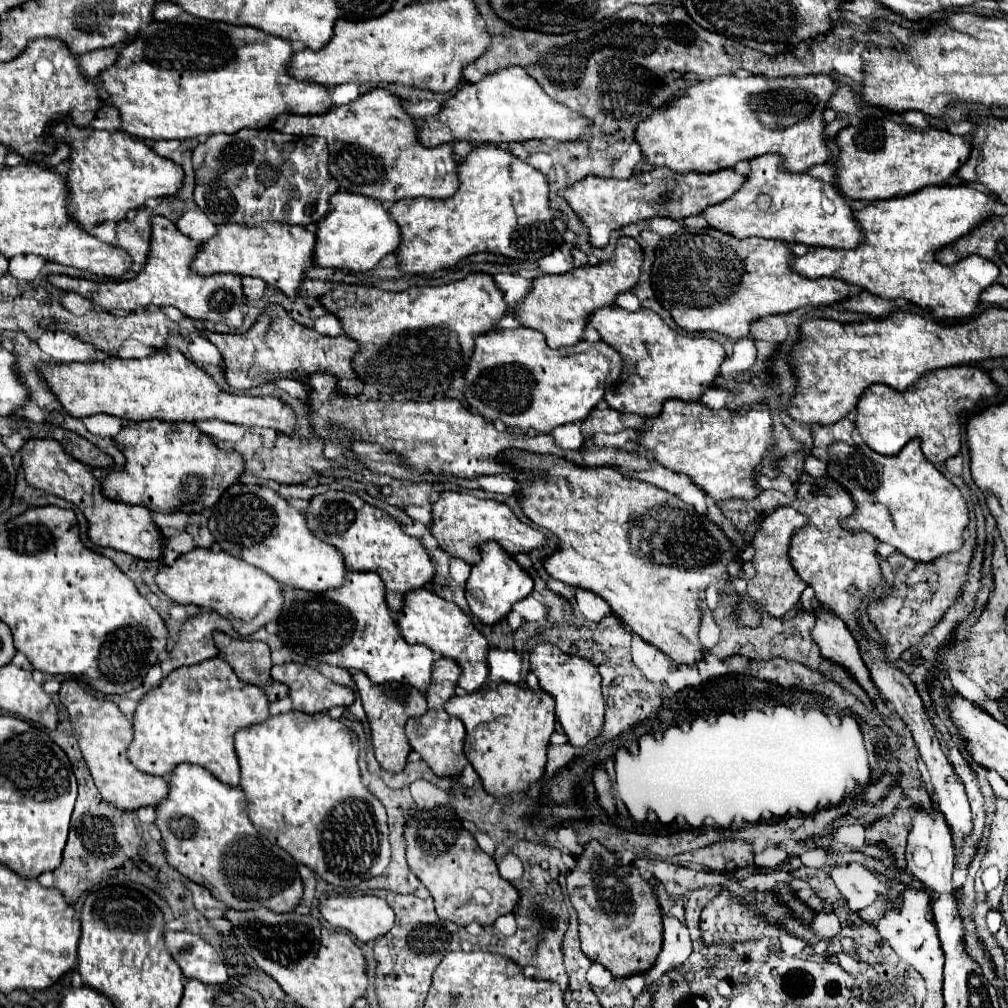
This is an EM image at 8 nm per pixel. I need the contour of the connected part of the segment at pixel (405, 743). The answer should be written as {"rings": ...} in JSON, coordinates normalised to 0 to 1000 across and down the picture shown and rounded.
{"rings":[[[350,667],[352,681],[356,685],[360,702],[364,706],[364,714],[368,718],[368,728],[370,728],[370,742],[372,742],[372,752],[378,758],[380,764],[386,766],[398,766],[404,758],[404,750],[408,746],[408,738],[402,730],[402,718],[406,712],[420,710],[424,706],[424,694],[422,688],[416,687],[410,681],[396,679],[396,677],[384,677],[384,679],[370,679],[362,669]]]}

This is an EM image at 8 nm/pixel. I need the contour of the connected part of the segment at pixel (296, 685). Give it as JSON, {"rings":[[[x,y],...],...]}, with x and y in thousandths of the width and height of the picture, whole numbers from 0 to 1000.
{"rings":[[[285,657],[269,663],[269,671],[287,681],[291,702],[305,708],[326,704],[328,700],[348,700],[352,688],[348,683],[338,681],[305,659]]]}

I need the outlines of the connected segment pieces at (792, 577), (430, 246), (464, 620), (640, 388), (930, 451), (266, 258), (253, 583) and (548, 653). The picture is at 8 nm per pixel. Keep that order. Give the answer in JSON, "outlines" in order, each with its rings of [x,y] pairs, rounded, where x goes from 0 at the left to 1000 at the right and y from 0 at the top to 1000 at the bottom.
{"outlines":[[[[771,502],[765,510],[761,510],[755,518],[753,528],[749,530],[747,538],[749,538],[749,552],[747,552],[747,560],[749,560],[749,575],[741,575],[741,587],[753,595],[755,605],[747,603],[739,593],[735,595],[735,601],[731,605],[731,619],[735,621],[751,621],[753,613],[757,607],[765,609],[765,611],[777,611],[783,605],[789,603],[789,599],[795,593],[795,587],[801,583],[801,577],[797,577],[793,573],[793,569],[789,567],[785,554],[783,554],[783,544],[785,544],[785,534],[791,526],[795,526],[797,522],[803,520],[803,514],[797,512],[795,508],[791,508],[785,502]]],[[[489,143],[475,145],[457,161],[455,181],[457,185],[453,192],[443,198],[396,198],[386,206],[400,234],[396,244],[396,264],[402,272],[430,272],[439,266],[449,266],[459,256],[475,250],[533,260],[535,256],[547,252],[551,246],[559,244],[559,232],[563,228],[563,222],[557,220],[557,210],[545,204],[545,179],[519,157]]],[[[422,583],[410,585],[410,587],[404,589],[400,605],[394,609],[394,621],[396,621],[398,629],[404,633],[404,637],[422,639],[430,647],[455,657],[455,661],[459,665],[459,669],[455,673],[455,681],[461,687],[473,687],[483,679],[483,675],[485,675],[483,651],[485,651],[485,645],[487,645],[485,637],[471,623],[467,611],[461,609],[451,597],[439,595],[439,593],[432,591],[428,585],[422,585]]],[[[612,304],[610,308],[594,308],[594,312],[586,315],[586,323],[590,323],[596,335],[602,341],[610,343],[622,359],[622,367],[616,381],[612,381],[612,385],[602,387],[599,393],[604,403],[614,409],[650,415],[656,411],[658,399],[662,395],[686,399],[693,397],[699,387],[709,385],[709,377],[715,371],[713,365],[721,355],[719,345],[711,337],[701,333],[674,331],[654,312],[642,306],[636,306],[632,310],[624,310]]],[[[969,363],[936,365],[936,367],[918,371],[910,381],[906,381],[898,389],[890,389],[890,387],[884,387],[882,383],[874,383],[874,381],[862,383],[856,389],[856,395],[852,395],[848,423],[854,429],[858,440],[876,452],[890,452],[902,437],[912,435],[918,454],[922,458],[930,460],[930,458],[938,458],[939,454],[949,452],[953,448],[953,417],[955,417],[955,413],[963,411],[973,399],[985,397],[989,391],[991,391],[991,381],[981,373],[981,369],[977,369]]],[[[265,222],[265,224],[217,224],[217,232],[201,242],[199,252],[195,252],[191,260],[191,268],[207,274],[207,272],[239,272],[253,274],[263,278],[267,284],[277,286],[285,296],[293,298],[297,284],[303,280],[305,268],[313,264],[311,260],[313,248],[313,232],[301,224],[287,222]]],[[[193,544],[186,550],[180,550],[170,562],[162,562],[156,571],[154,571],[158,583],[172,595],[184,601],[201,601],[201,603],[209,603],[215,609],[223,611],[225,615],[229,615],[229,619],[233,621],[233,625],[237,625],[237,629],[245,631],[255,627],[257,623],[261,623],[265,617],[275,615],[279,605],[281,605],[281,583],[277,581],[277,577],[273,577],[267,569],[261,569],[261,565],[225,550],[223,546],[209,546],[209,544]]],[[[535,639],[527,645],[527,667],[535,673],[537,683],[549,690],[553,702],[553,714],[557,716],[564,738],[572,742],[580,742],[586,734],[596,730],[598,724],[598,690],[596,690],[596,671],[592,663],[574,653],[557,647],[555,643],[547,643],[545,639]]]]}

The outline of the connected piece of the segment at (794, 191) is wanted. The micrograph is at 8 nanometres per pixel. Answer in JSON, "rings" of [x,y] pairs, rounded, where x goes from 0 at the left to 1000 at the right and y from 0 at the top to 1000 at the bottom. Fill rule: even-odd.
{"rings":[[[761,153],[745,159],[745,171],[741,181],[733,187],[725,198],[705,204],[697,210],[703,224],[727,232],[729,236],[773,236],[779,240],[797,240],[803,244],[820,246],[848,246],[858,236],[856,226],[848,218],[848,210],[842,196],[836,194],[828,183],[797,173],[787,173],[777,167],[777,155]],[[763,194],[765,202],[761,208],[751,206],[751,196]]]}

